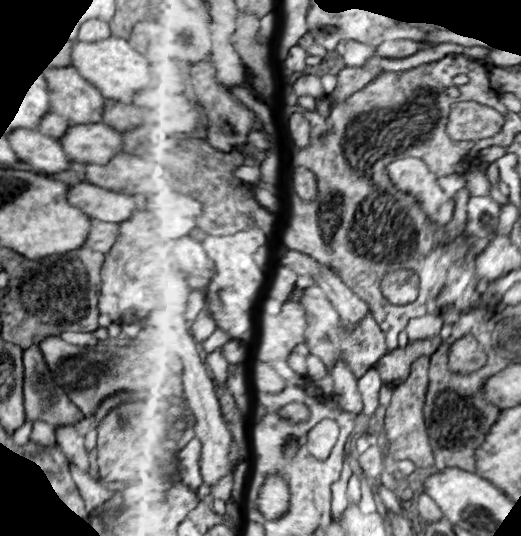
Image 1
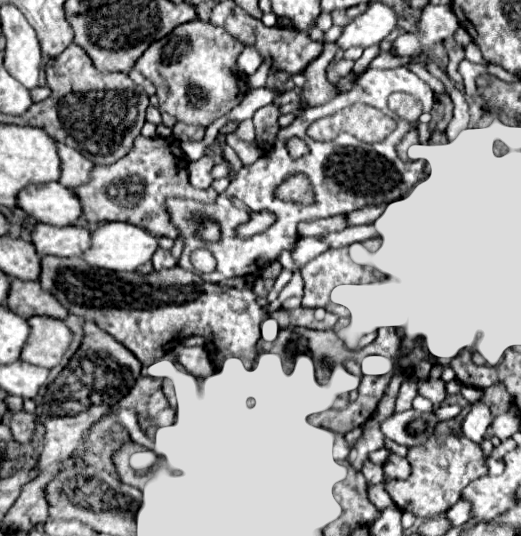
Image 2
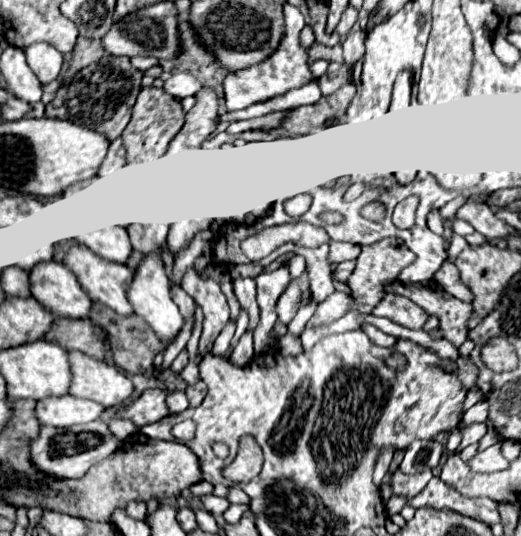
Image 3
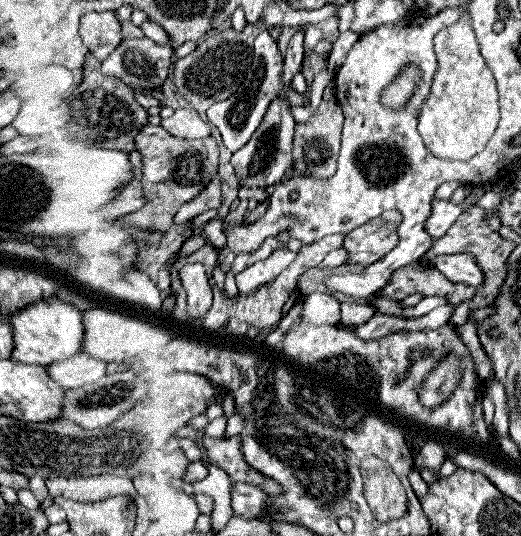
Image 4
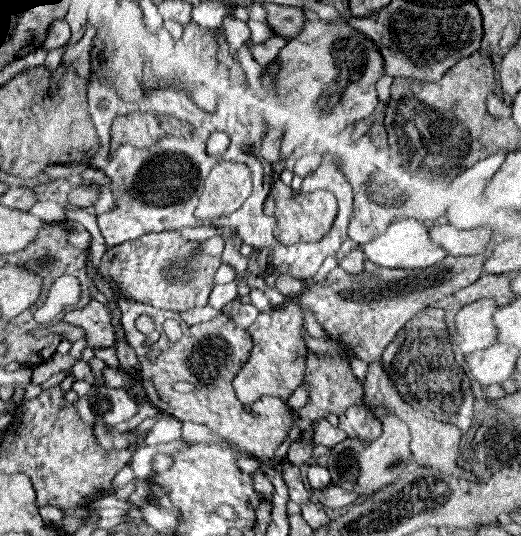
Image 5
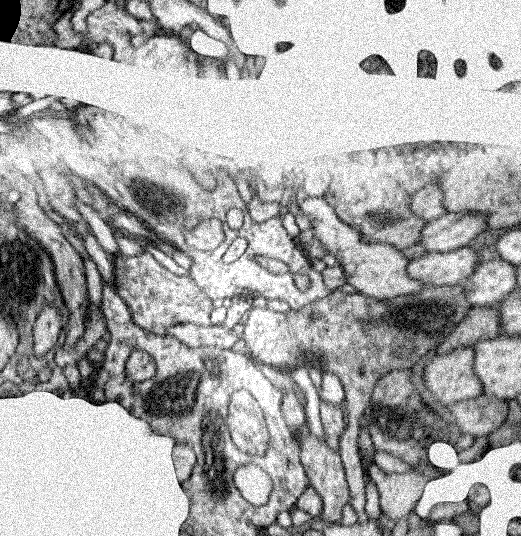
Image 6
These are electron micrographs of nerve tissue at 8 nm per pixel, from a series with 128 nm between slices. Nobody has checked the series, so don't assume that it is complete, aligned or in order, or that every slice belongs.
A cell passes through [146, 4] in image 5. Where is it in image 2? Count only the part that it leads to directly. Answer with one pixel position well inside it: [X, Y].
[375, 26]

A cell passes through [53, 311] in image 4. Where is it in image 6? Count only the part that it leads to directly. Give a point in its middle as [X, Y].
[507, 366]

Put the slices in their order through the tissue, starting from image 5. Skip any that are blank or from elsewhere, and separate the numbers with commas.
5, 2, 6, 1, 3, 4

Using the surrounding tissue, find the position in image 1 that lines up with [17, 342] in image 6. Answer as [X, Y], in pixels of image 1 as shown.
[467, 378]

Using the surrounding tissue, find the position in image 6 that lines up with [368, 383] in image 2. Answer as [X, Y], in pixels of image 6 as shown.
[147, 400]

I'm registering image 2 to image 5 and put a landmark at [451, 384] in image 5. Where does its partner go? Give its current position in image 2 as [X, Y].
[52, 394]

